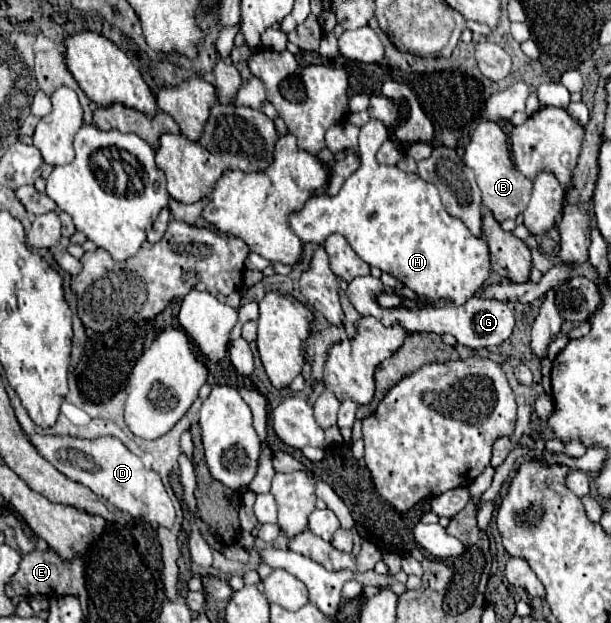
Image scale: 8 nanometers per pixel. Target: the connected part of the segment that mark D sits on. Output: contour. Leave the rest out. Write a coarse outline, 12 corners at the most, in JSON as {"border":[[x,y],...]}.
{"border":[[27,436],[67,478],[171,528],[155,470],[115,436]]}

